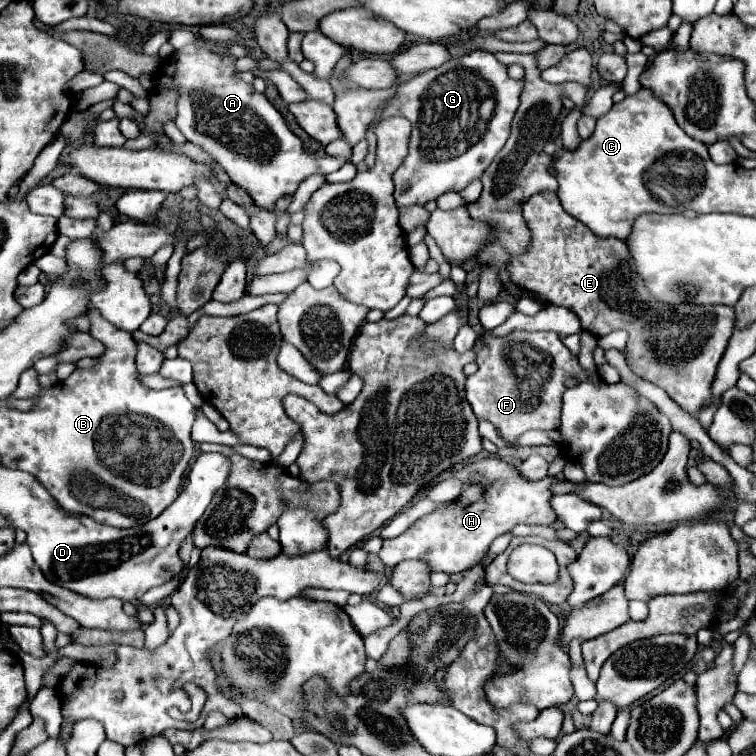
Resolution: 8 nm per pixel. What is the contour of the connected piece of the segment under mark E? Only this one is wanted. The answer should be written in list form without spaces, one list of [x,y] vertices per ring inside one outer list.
[[[538,192],[524,204],[524,220],[528,220],[528,228],[532,232],[532,244],[526,248],[524,254],[514,256],[508,260],[508,276],[510,280],[538,298],[542,304],[564,306],[576,312],[582,318],[582,326],[596,328],[594,332],[610,334],[616,328],[628,332],[628,360],[632,362],[630,368],[644,380],[664,388],[672,400],[676,400],[686,412],[696,414],[710,398],[710,384],[714,380],[716,366],[726,350],[728,338],[732,334],[736,314],[732,306],[690,306],[680,304],[678,308],[664,306],[648,294],[644,282],[636,276],[630,264],[630,254],[626,242],[618,238],[600,238],[590,228],[586,228],[580,220],[566,214],[560,206],[556,192]]]

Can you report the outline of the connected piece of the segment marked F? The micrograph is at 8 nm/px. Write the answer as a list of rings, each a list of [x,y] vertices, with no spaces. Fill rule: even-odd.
[[[482,332],[482,346],[476,354],[478,372],[466,380],[466,398],[476,414],[492,422],[498,434],[514,444],[514,440],[526,430],[556,430],[560,426],[562,394],[566,390],[564,380],[568,376],[580,382],[590,380],[580,368],[568,348],[560,342],[556,332],[512,332],[498,338],[490,332]],[[528,384],[528,390],[520,386]]]

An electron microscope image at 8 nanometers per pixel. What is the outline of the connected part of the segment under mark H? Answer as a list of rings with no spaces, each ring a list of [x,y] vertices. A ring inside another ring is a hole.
[[[496,456],[468,464],[458,470],[456,478],[464,480],[466,486],[452,504],[416,520],[404,534],[384,540],[378,556],[386,566],[396,566],[404,560],[424,560],[426,564],[432,564],[432,572],[466,572],[468,568],[480,564],[492,540],[504,532],[510,532],[512,526],[552,524],[556,520],[556,514],[550,508],[550,484],[556,482],[556,478],[546,476],[544,480],[528,482],[514,466]],[[472,472],[480,472],[484,480],[474,484],[470,480]]]

